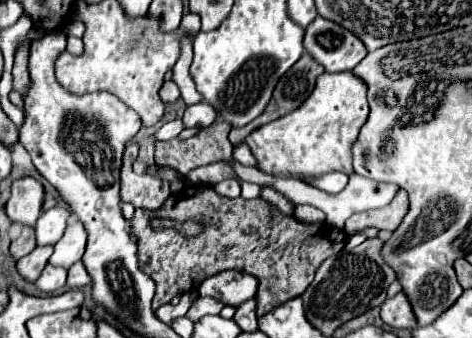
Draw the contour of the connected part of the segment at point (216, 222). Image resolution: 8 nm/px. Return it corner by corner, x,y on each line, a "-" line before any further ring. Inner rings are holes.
189,185
177,193
171,193
157,215
135,209
131,229
139,239
137,253
141,271
147,273
157,285
153,311
165,303
171,303
173,297
197,289
207,277
225,269
237,269
259,279
257,315
261,317
277,305
305,293
305,289
313,283
313,273
319,269
321,261
339,253
347,243
345,231
325,221
303,223
295,217
281,217
281,213
273,213
273,205
261,199
243,201
241,197
221,197
211,185
-
155,217
177,221
195,219
201,221
205,229
199,237
185,239
175,229
153,229
151,221

